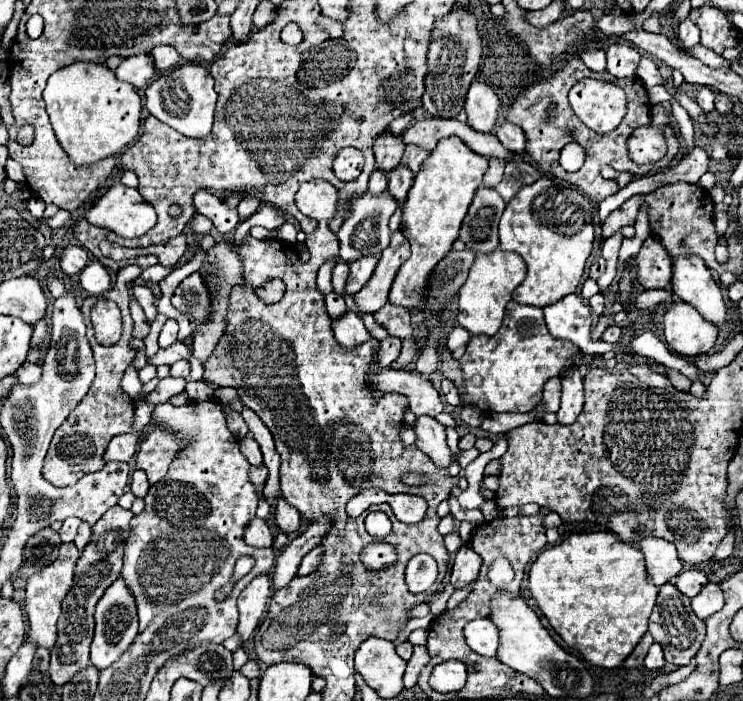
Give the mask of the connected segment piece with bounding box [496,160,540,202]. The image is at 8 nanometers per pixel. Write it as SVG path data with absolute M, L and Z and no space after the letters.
M512 160L512 162L506 162L506 170L504 170L504 178L502 182L496 186L498 194L510 202L510 198L526 184L534 184L536 180L540 178L540 172L528 164L528 162L522 162L522 160Z

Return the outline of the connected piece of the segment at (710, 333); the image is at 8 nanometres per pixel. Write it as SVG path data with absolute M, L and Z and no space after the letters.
M676 300L668 306L664 314L664 340L672 352L684 358L696 358L698 354L706 354L716 344L716 338L718 328L714 328L714 324L708 324L708 320L704 320L704 316L692 304Z

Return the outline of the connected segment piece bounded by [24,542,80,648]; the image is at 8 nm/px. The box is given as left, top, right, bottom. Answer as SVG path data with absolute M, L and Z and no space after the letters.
M70 542L70 544L62 544L60 546L60 556L56 558L56 562L52 562L50 566L44 566L38 574L32 574L28 578L26 584L26 614L28 614L28 622L30 622L30 632L28 638L32 642L36 642L38 646L44 648L52 648L56 642L56 620L60 616L60 602L62 598L68 594L70 586L72 586L72 578L74 578L74 564L78 560L80 552L78 548Z

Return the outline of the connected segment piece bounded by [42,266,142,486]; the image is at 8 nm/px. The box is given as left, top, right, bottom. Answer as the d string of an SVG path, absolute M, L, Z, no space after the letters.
M128 266L122 268L118 272L118 280L114 284L114 288L110 288L102 298L106 300L114 300L118 304L118 308L122 310L122 336L114 346L100 346L94 338L94 330L90 324L90 308L96 304L96 298L90 296L84 300L84 304L80 306L82 316L86 320L86 336L88 342L94 350L94 360L98 366L98 378L94 378L88 394L84 396L84 400L78 404L78 408L72 410L72 414L66 418L66 422L56 430L52 444L48 448L46 460L44 460L44 478L52 484L52 486L72 486L74 482L78 482L82 476L96 472L104 466L104 450L110 442L112 436L122 434L122 432L130 432L132 428L132 420L134 420L134 402L126 396L126 392L122 392L120 380L126 372L126 368L132 364L136 350L130 348L130 340L132 340L132 318L128 312L128 302L130 302L130 294L128 288L130 284L142 274L142 270L138 266Z

